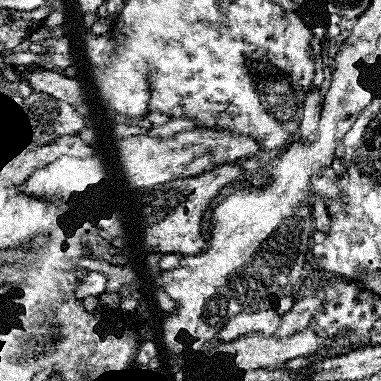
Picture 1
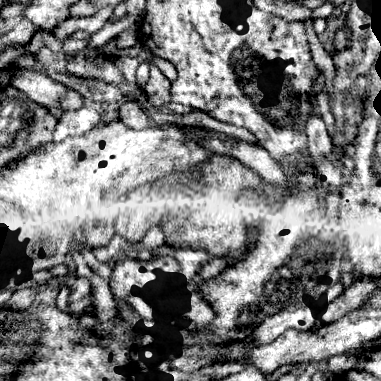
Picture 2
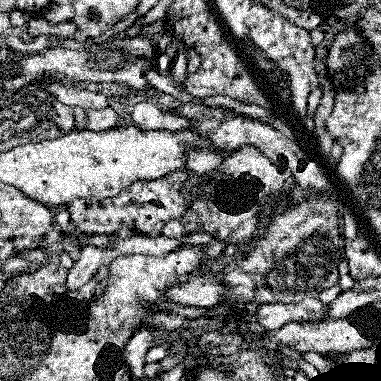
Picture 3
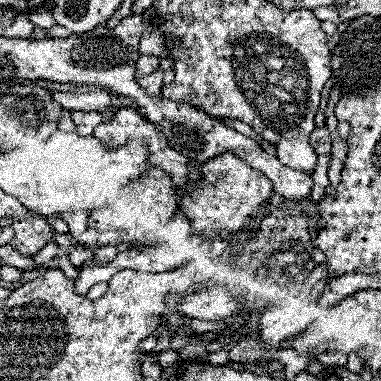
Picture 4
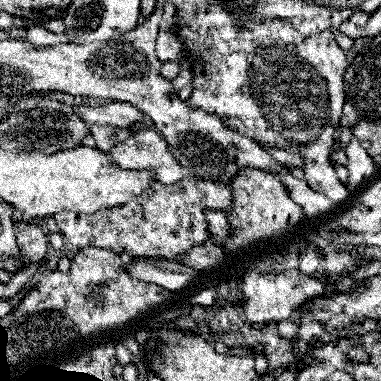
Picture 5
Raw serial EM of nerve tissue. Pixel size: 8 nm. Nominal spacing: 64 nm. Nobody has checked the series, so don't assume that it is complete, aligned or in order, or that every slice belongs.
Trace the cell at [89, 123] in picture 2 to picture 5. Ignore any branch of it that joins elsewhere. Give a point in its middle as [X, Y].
[106, 137]

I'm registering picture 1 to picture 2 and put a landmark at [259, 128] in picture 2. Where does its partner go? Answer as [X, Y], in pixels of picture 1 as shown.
[262, 131]

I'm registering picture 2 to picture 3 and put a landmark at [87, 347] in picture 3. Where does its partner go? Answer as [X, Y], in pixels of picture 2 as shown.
[92, 351]

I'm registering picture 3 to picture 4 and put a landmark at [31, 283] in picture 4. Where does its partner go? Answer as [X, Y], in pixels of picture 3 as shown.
[26, 271]

